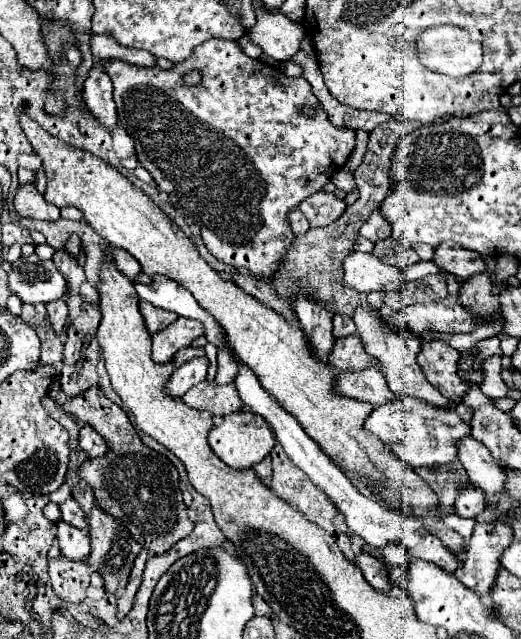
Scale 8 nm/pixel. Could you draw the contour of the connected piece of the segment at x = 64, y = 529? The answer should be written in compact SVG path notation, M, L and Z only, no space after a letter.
M64 521L56 523L56 529L62 555L68 557L70 561L86 561L90 555L90 537Z

